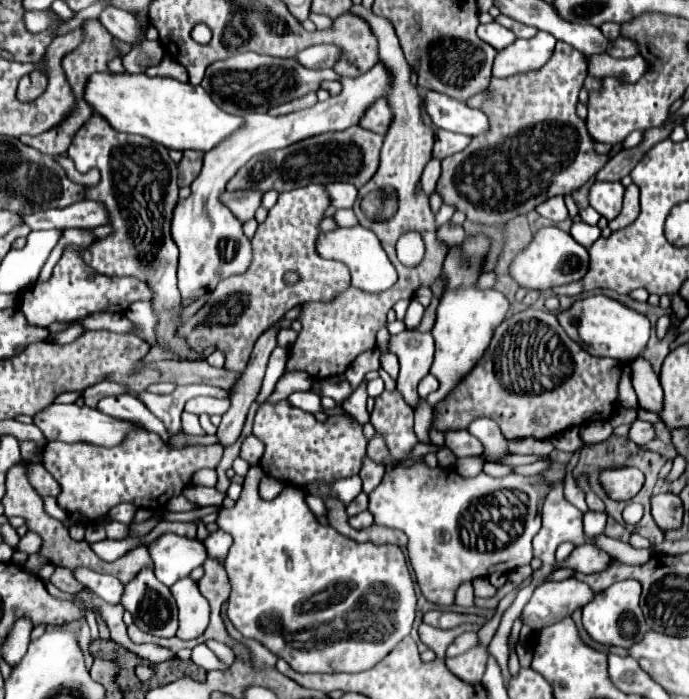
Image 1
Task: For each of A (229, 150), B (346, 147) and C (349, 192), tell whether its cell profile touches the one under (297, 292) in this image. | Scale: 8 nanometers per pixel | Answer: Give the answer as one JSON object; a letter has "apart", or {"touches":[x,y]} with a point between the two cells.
{"A":{"touches":[237,273]},"B":{"touches":[303,186]},"C":{"touches":[328,194]}}

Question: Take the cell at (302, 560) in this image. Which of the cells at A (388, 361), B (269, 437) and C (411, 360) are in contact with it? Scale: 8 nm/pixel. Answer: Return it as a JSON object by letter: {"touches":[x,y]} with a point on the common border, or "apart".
{"A":"apart","B":{"touches":[261,468]},"C":"apart"}

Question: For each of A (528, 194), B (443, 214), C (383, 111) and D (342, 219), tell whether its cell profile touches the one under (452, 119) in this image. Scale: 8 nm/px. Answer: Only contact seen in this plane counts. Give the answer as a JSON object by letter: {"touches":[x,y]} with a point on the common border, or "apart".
{"A":{"touches":[485,114]},"B":"apart","C":"apart","D":"apart"}

